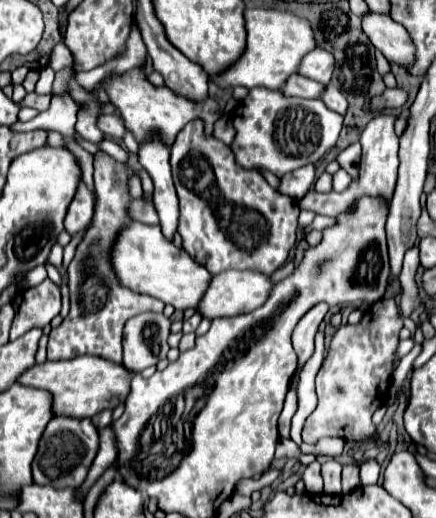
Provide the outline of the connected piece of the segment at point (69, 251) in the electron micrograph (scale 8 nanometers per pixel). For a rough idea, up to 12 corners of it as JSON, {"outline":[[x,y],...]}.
{"outline":[[89,226],[72,236],[64,247],[63,266],[69,266],[76,248]]}

